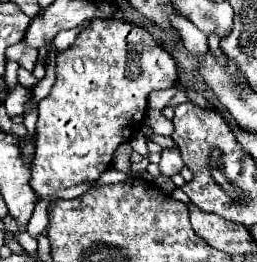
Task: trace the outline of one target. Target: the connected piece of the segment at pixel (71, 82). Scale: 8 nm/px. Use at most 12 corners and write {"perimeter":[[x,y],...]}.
{"perimeter":[[97,18],[57,56],[29,184],[95,182],[177,62]]}

